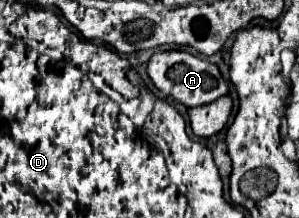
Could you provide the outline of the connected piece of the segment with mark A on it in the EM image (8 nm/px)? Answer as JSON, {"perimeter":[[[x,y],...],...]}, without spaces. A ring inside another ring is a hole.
{"perimeter":[[[158,51],[152,55],[150,63],[148,63],[148,75],[152,79],[152,83],[168,97],[172,97],[174,101],[186,105],[186,107],[200,107],[200,105],[208,105],[212,101],[216,101],[218,97],[228,95],[228,81],[222,77],[220,69],[198,57],[192,55],[188,51]],[[170,71],[172,71],[172,79],[170,79]]]}

